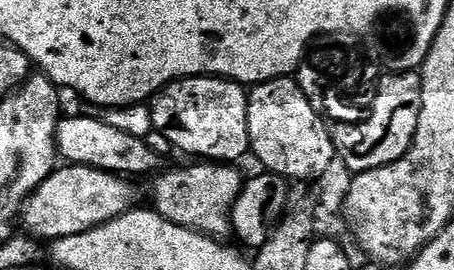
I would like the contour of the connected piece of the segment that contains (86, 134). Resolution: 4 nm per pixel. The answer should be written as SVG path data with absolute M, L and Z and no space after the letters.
M97 116L86 117L63 117L59 121L56 144L59 155L67 163L91 166L94 169L121 176L132 176L130 174L154 176L163 169L163 155L152 152L152 148L148 148L145 138L129 135L120 128L114 128L106 122L102 122Z

